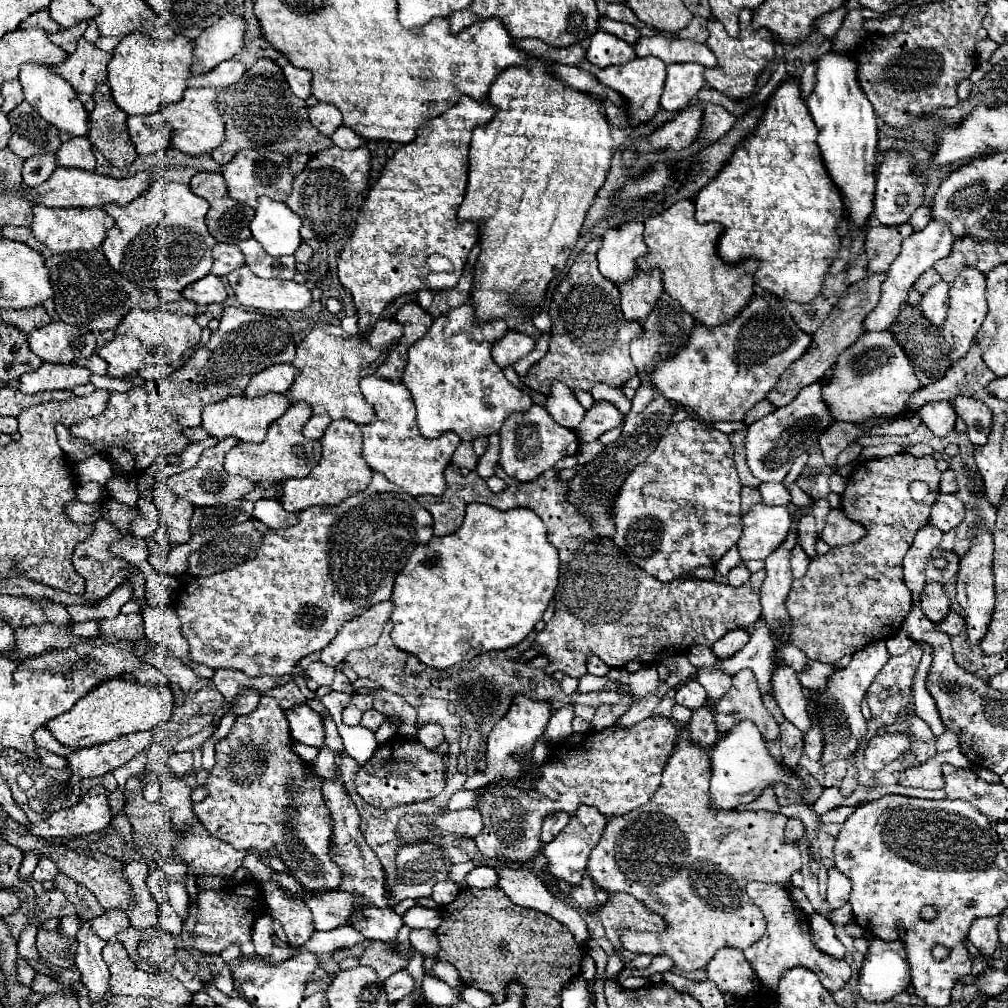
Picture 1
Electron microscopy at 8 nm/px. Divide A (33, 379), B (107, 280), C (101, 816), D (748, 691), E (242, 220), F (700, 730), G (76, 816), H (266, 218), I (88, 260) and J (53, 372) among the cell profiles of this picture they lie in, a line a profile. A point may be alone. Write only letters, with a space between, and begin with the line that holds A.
A J
B I
C G
D
E
F
H

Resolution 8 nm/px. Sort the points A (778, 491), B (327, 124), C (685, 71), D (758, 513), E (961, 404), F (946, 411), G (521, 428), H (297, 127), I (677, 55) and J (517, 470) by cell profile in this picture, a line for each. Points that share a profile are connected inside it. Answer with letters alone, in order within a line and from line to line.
A
B
C
D
E
F
G J
H
I

